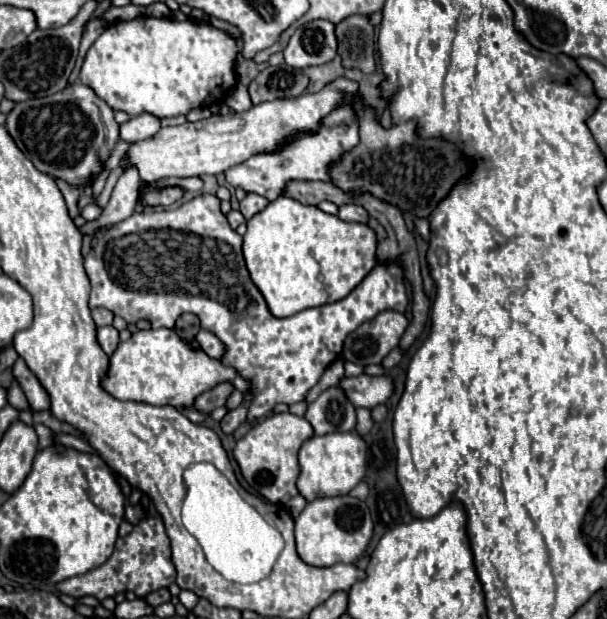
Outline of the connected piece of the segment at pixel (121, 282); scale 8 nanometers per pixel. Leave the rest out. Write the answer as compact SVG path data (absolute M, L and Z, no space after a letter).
M200 194L174 210L134 212L130 218L100 230L92 240L92 250L84 260L84 268L92 282L90 308L108 308L116 316L122 316L128 324L148 320L152 328L174 328L180 314L196 314L200 318L202 330L208 330L222 340L226 352L220 362L234 368L238 376L250 382L248 392L252 394L252 404L246 418L250 424L256 424L256 420L270 414L278 402L302 402L308 390L318 384L324 370L340 356L344 338L362 322L374 318L382 310L404 312L408 306L402 268L394 264L376 264L376 268L362 280L362 284L356 286L346 298L318 308L302 310L288 318L272 316L264 296L250 280L248 268L244 264L242 236L230 228L226 216L220 210L220 200L214 194Z

